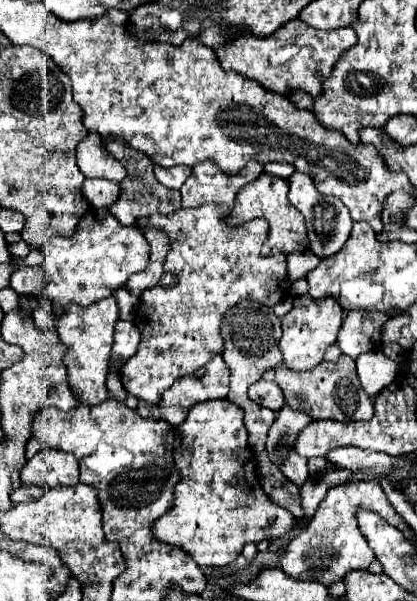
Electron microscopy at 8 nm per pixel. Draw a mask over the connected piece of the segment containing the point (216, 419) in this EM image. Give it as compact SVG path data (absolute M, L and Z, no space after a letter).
M229 399L199 403L189 411L185 423L175 429L173 459L181 481L175 485L173 507L153 523L151 533L157 541L187 551L199 567L227 565L245 543L283 537L295 525L291 513L263 495L247 445L243 409Z

